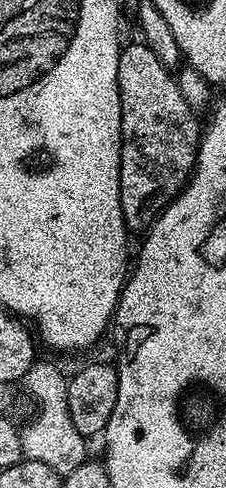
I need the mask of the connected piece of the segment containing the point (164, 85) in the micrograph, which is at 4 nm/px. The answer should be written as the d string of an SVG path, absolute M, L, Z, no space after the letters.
M137 42L138 44L130 44L121 49L118 53L118 89L120 90L120 106L122 107L122 157L120 158L120 206L124 210L124 222L127 229L131 233L145 233L146 229L154 223L158 213L178 195L186 186L186 181L190 179L194 165L198 163L198 141L200 139L200 124L198 128L198 120L195 109L188 106L188 102L184 102L184 94L180 94L180 86L177 79L172 75L171 69L164 66L164 62L160 62L160 58L156 58L156 54L152 54L152 50L145 42Z

